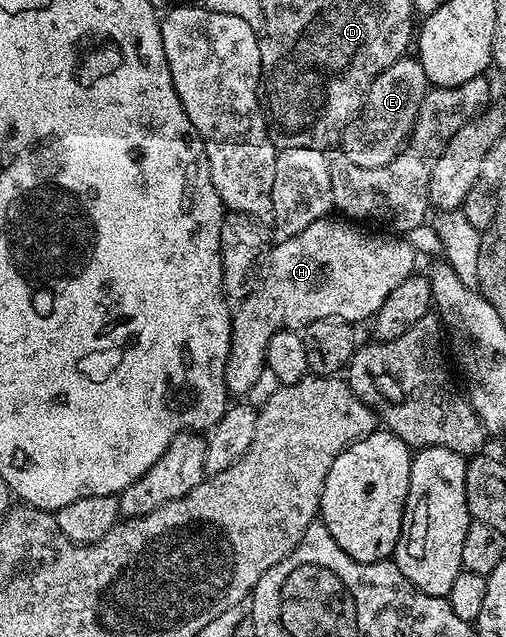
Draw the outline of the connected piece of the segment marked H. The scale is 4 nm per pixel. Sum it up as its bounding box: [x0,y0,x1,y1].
[225,215,416,395]

